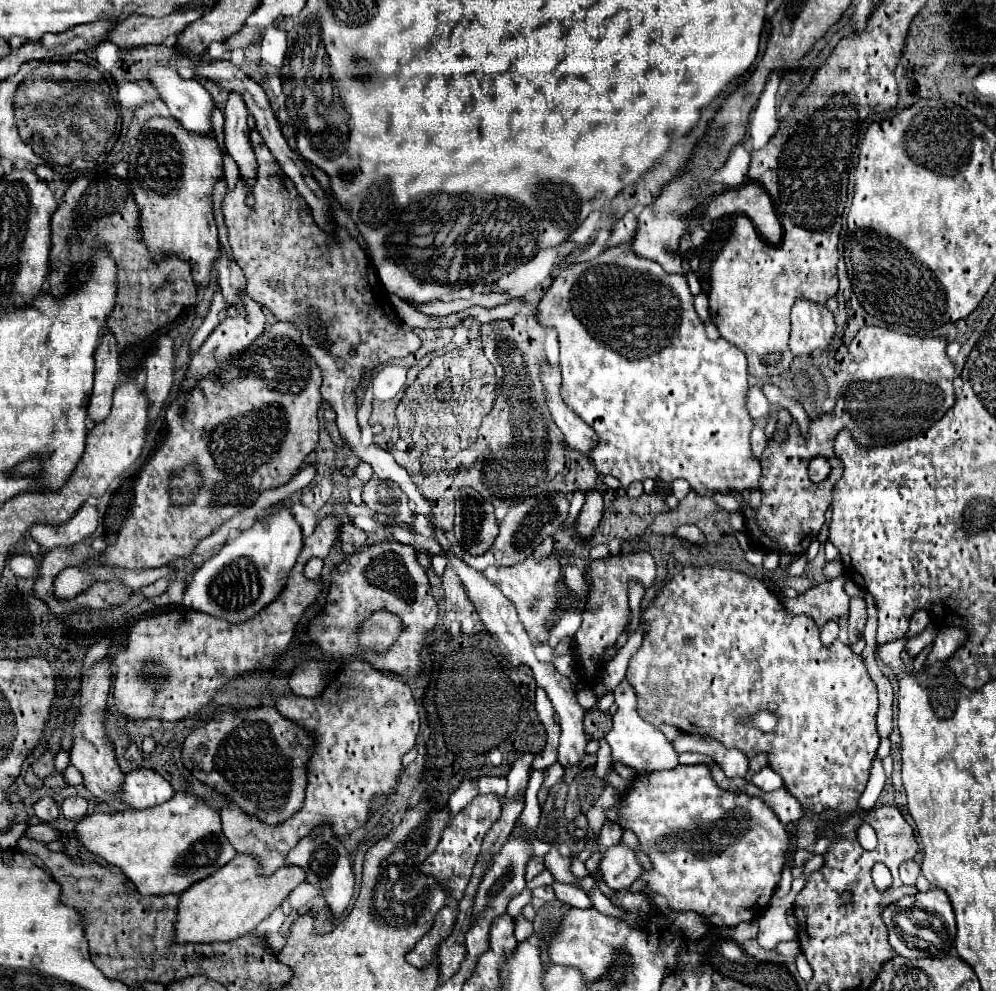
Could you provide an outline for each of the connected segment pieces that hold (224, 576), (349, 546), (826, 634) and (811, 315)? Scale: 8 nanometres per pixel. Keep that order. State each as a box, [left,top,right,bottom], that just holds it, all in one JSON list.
[[182,509,304,623],[338,523,366,555],[822,621,838,647],[790,299,834,355]]

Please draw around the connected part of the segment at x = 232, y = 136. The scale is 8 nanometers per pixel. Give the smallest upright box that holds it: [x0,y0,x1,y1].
[224,93,256,183]

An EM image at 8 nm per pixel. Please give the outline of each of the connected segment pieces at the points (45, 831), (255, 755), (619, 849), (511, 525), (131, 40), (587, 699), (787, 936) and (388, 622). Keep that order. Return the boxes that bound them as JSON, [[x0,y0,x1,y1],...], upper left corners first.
[[24,823,60,843],[182,705,312,825],[600,843,644,889],[464,493,570,569],[108,7,210,47],[577,687,598,709],[758,873,804,949],[358,611,402,653]]

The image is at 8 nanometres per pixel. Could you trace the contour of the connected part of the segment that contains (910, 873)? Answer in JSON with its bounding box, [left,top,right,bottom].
[900,861,920,885]

